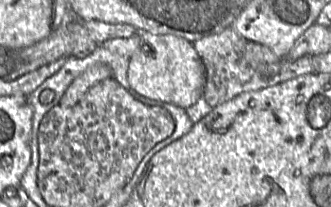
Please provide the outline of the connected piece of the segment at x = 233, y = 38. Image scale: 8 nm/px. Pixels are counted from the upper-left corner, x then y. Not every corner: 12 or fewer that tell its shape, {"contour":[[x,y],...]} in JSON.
{"contour":[[228,27],[193,43],[212,108],[313,73],[311,56],[252,67]]}

